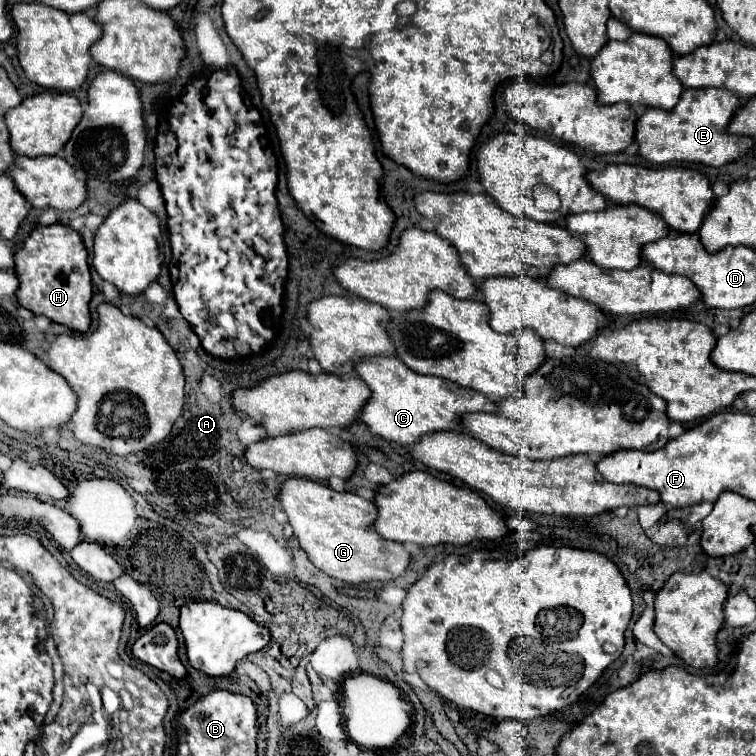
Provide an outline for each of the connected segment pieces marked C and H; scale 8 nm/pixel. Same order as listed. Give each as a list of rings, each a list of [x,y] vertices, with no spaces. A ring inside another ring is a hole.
[[[372,356],[354,364],[354,374],[370,388],[370,398],[360,410],[360,420],[390,442],[410,446],[428,432],[454,430],[458,418],[468,412],[494,412],[494,402],[484,394],[462,388],[454,382],[436,376],[422,376],[404,366],[396,356]]]
[[[56,222],[52,226],[36,226],[30,232],[30,236],[24,240],[22,248],[14,254],[14,262],[16,262],[16,276],[20,282],[20,286],[16,290],[16,298],[18,298],[20,306],[24,306],[26,310],[30,310],[34,314],[46,316],[52,322],[64,324],[76,332],[86,332],[90,328],[88,302],[92,296],[92,278],[90,278],[90,268],[88,268],[88,254],[86,254],[84,242],[76,230],[72,230],[70,226],[64,226],[60,222]]]

